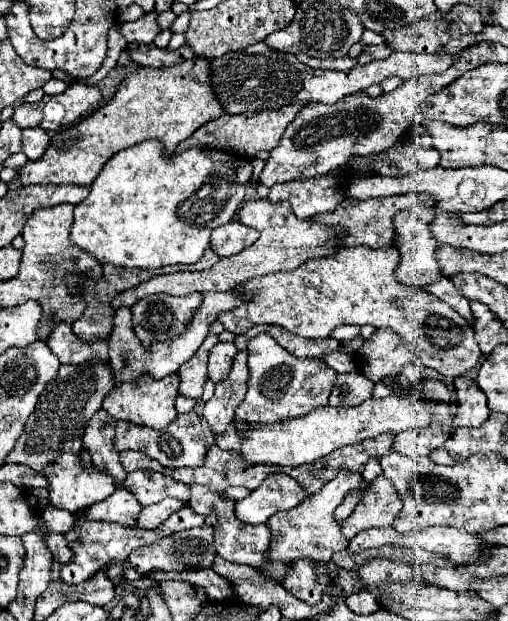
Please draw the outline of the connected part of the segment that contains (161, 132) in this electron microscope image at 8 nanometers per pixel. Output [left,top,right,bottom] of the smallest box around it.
[19,58,225,186]

